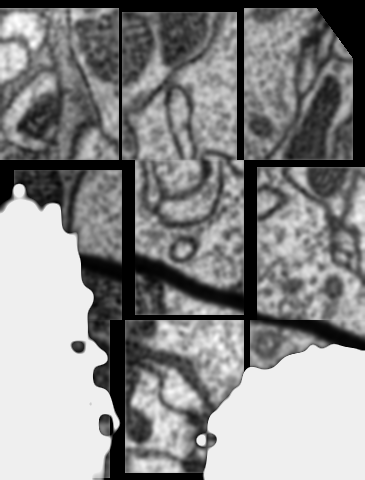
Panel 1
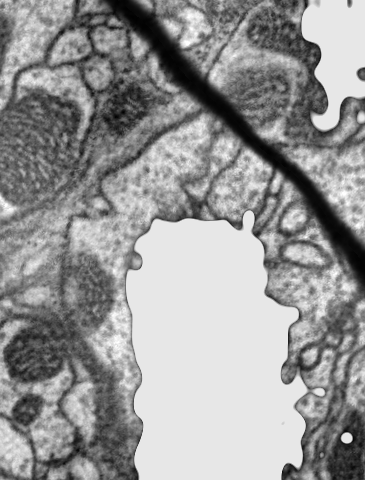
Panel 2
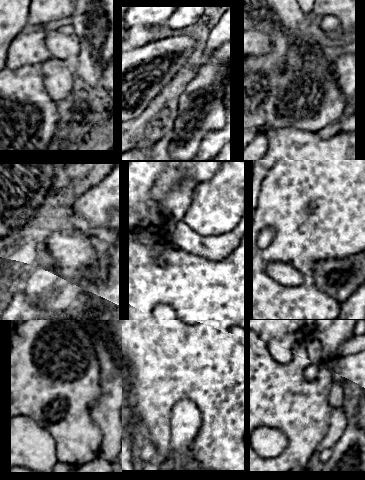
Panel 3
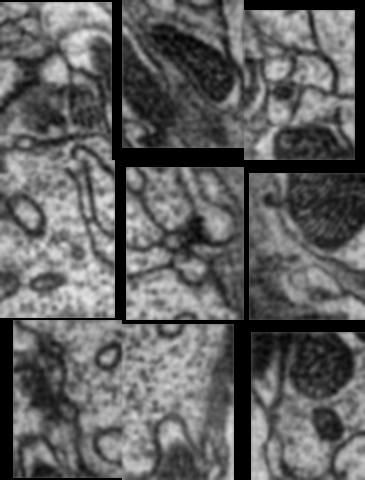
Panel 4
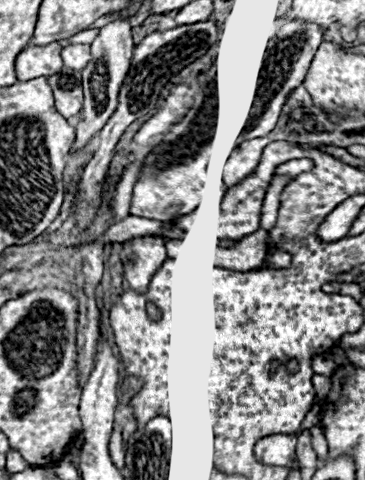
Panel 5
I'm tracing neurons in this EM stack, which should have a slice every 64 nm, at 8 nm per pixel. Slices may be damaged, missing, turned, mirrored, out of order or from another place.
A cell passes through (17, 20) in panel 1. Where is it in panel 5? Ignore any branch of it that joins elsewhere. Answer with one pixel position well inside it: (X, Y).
(197, 11)

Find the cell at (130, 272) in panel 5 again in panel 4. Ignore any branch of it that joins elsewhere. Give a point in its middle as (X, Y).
(193, 268)

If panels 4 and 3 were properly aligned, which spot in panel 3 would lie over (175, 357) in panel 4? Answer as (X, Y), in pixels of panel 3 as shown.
(184, 346)

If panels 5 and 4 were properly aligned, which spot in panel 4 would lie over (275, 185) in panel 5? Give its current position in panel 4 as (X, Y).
(85, 181)

